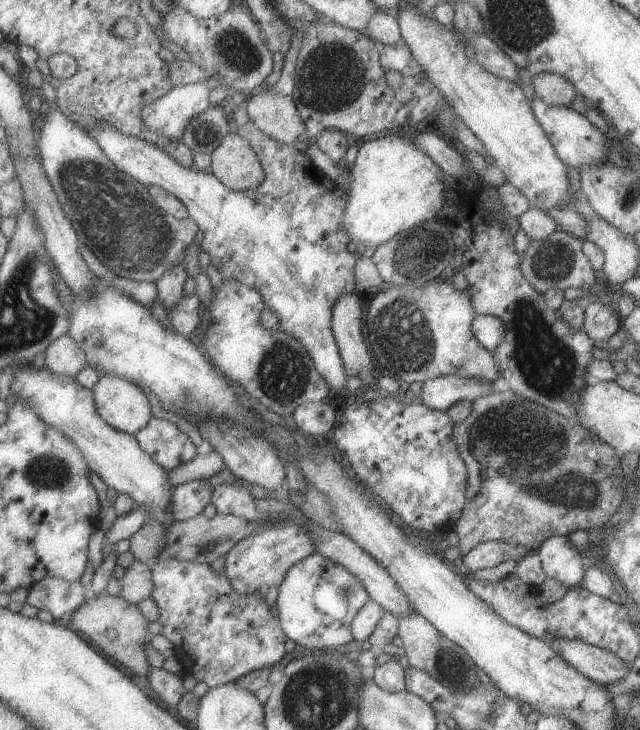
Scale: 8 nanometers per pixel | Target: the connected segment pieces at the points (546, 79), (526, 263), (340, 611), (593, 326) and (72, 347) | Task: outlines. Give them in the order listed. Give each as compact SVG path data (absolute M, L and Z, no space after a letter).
M555 73L533 75L531 82L536 96L549 106L570 108L571 101L578 96L574 86Z
M555 230L546 239L533 239L519 261L519 270L527 282L538 292L548 288L589 289L595 284L593 269L587 257L581 251L583 240L565 231Z
M315 551L305 560L294 564L278 592L276 604L283 630L289 639L314 652L340 650L345 644L353 642L356 639L352 629L354 620L358 618L362 608L372 600L366 584L357 575L354 575L346 566L337 564L321 551Z
M589 303L584 308L583 332L592 340L607 341L617 332L621 318L612 305Z
M69 333L55 339L45 352L45 364L63 376L75 377L88 364L88 356Z

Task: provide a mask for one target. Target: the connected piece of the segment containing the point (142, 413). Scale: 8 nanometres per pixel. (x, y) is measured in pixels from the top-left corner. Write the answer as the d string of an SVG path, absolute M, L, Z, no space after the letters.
M103 374L94 395L98 413L120 431L136 435L154 418L149 397L127 377Z

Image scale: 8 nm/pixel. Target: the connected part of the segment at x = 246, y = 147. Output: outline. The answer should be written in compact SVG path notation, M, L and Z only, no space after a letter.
M239 132L229 133L212 154L212 173L231 191L257 190L266 179L266 170L252 144Z

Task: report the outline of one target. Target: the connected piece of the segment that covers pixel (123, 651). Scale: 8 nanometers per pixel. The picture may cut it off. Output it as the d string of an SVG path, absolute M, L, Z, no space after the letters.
M102 592L94 600L87 600L67 620L78 633L87 638L99 651L107 654L111 660L124 664L135 674L147 677L152 671L149 658L145 654L145 644L153 646L153 635L149 633L149 622L139 605L128 601L122 595Z

